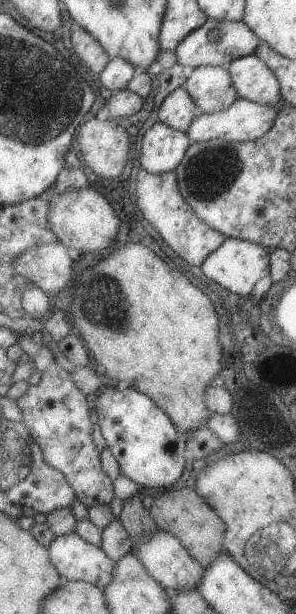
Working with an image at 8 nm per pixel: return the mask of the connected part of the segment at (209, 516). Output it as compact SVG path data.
M183 487L174 491L169 488L169 490L163 491L161 496L152 499L152 505L148 511L159 530L177 538L189 556L202 567L206 567L222 551L222 540L226 529L224 522L210 506L203 502L195 490Z

